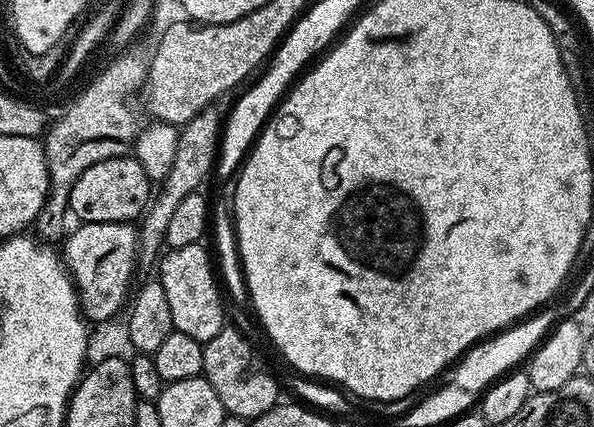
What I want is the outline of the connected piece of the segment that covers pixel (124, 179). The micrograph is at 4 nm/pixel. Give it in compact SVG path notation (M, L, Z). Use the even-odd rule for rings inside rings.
M136 158L107 159L98 161L98 165L90 165L90 169L86 169L86 173L82 173L78 181L74 181L68 198L68 209L73 216L77 215L80 223L132 223L143 216L153 195L153 180L149 179L146 169L142 169Z

